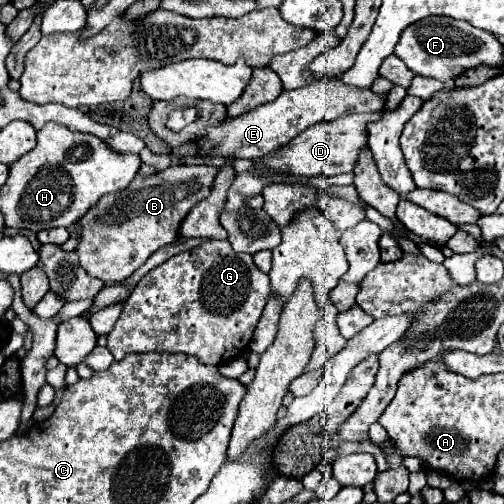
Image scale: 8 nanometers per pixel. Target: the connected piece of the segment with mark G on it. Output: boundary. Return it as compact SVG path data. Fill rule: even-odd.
M210 240L210 242L204 242L202 246L190 250L190 252L182 252L182 254L176 254L172 256L170 260L166 260L164 264L156 266L154 270L150 270L140 282L138 286L134 288L134 292L128 296L126 304L124 304L124 312L120 316L120 320L116 322L116 326L112 328L112 332L108 334L108 350L114 354L114 360L122 360L126 354L130 352L136 352L136 354L144 354L144 352L182 352L182 354L192 354L196 358L200 358L200 362L204 364L212 364L212 366L218 366L230 358L238 358L242 354L244 348L248 348L250 340L252 340L252 334L254 334L254 328L264 312L264 306L266 306L266 300L270 296L270 280L268 280L268 274L260 272L256 268L256 264L252 262L252 256L250 254L240 254L240 252L234 252L232 246L228 244L228 240Z

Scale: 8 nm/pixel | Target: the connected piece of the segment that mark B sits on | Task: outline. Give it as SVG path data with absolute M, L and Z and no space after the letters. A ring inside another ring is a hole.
M208 164L170 166L168 170L150 176L136 174L124 192L104 196L78 220L82 226L82 238L76 250L80 254L82 268L102 282L128 278L152 252L164 244L176 242L182 220L208 196L216 180L216 172L220 172L220 168Z

